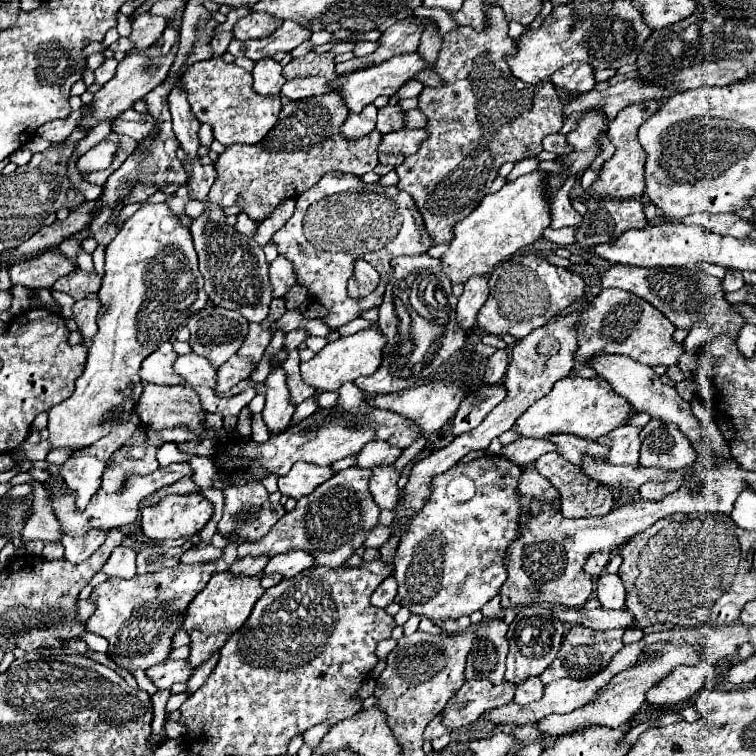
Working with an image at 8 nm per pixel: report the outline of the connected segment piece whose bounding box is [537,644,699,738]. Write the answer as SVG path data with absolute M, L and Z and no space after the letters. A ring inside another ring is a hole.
M651 646L651 650L647 650L647 654L643 654L643 658L639 660L639 666L633 666L631 670L625 670L621 674L617 674L609 684L607 690L603 690L603 694L599 694L599 698L595 702L591 702L591 706L583 706L581 710L573 710L569 714L551 714L547 718L543 718L537 726L541 732L547 732L549 736L559 736L565 732L573 732L577 728L589 726L589 724L601 724L601 726L609 726L609 728L617 728L621 724L625 724L627 720L631 720L637 710L643 706L645 702L645 690L653 686L653 682L659 682L659 678L663 678L663 674L669 674L671 670L675 670L681 664L695 664L699 662L699 654L695 654L695 650L691 650L691 646Z

